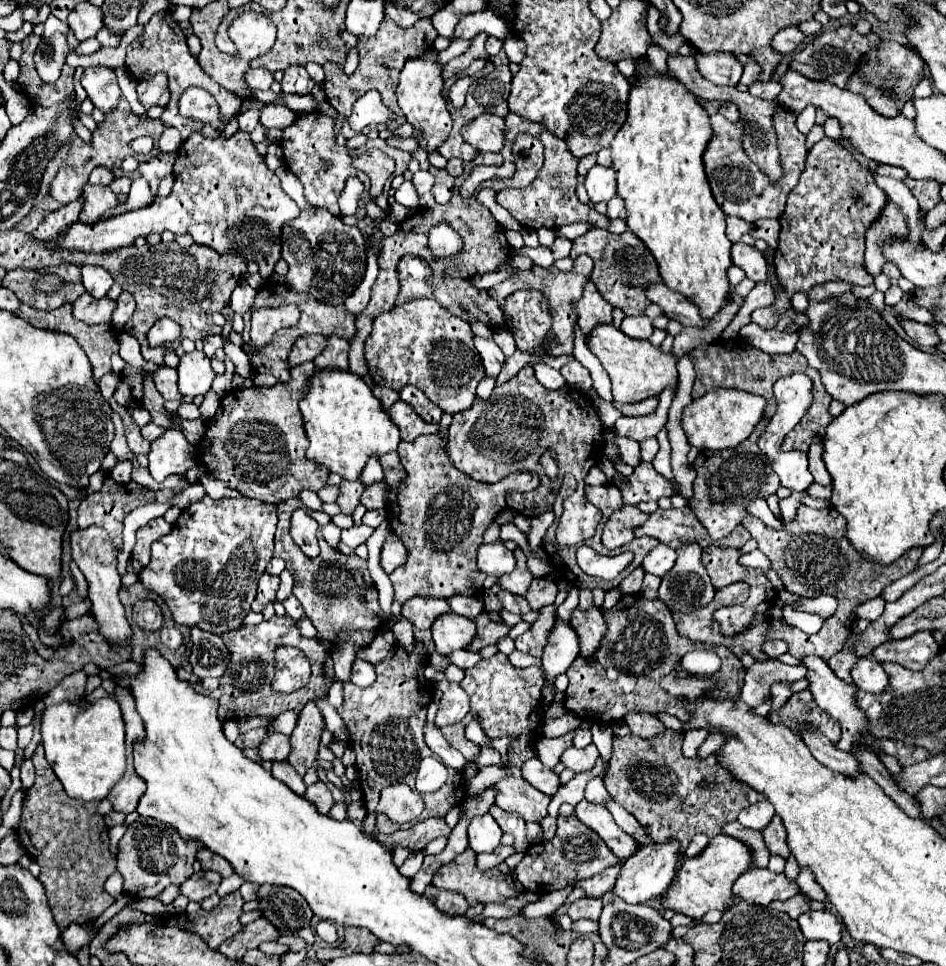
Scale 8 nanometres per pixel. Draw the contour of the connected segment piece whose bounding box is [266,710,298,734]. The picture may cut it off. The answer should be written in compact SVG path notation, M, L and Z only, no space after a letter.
M286 710L266 730L276 730L276 732L280 730L282 734L292 734L292 730L296 726L296 720L298 720L298 714L292 712L292 710Z

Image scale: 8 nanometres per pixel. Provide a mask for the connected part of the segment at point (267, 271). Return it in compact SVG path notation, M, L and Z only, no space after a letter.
M194 132L178 150L174 180L168 198L156 198L152 206L104 222L76 222L64 234L54 238L54 242L62 248L84 252L110 252L122 246L132 246L138 236L148 236L150 232L190 232L196 244L206 244L220 254L242 254L244 260L260 264L260 274L264 278L272 276L274 264L280 258L280 228L284 222L296 218L300 208L282 190L278 176L266 168L264 158L256 152L250 140L250 134L236 132L228 140L210 140Z

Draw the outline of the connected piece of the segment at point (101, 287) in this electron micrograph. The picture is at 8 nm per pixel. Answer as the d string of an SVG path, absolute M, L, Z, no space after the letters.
M82 266L82 284L86 292L94 298L104 298L114 284L112 276L100 266Z

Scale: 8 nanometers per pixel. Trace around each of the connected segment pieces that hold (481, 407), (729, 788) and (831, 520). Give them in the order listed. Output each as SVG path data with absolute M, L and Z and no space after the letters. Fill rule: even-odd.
M526 366L508 382L496 386L488 400L476 398L470 410L454 416L446 454L458 470L478 482L490 484L516 470L534 470L540 474L540 456L550 450L560 470L558 476L574 474L578 484L584 484L588 470L602 458L602 432L604 426L588 394L584 396L574 388L546 390L536 382L532 366ZM512 460L518 460L518 468L512 468Z
M664 730L654 738L614 736L610 768L604 780L614 802L630 812L652 840L666 842L674 836L682 844L680 852L688 848L694 834L702 832L714 838L722 832L722 824L736 820L742 808L766 798L730 778L714 756L706 760L684 758L680 752L682 740L684 734L674 730Z
M800 506L796 518L792 522L784 522L780 530L764 526L762 520L754 516L746 516L746 520L742 520L742 526L758 542L758 550L770 560L770 568L782 578L788 592L804 598L816 598L820 594L832 594L838 598L836 616L826 620L826 634L806 636L798 628L788 626L784 620L770 622L770 632L766 632L766 640L784 640L788 644L788 654L796 656L798 660L808 654L816 654L824 660L838 654L852 634L856 608L862 602L880 596L880 592L894 580L910 574L916 568L918 558L922 556L922 548L912 548L898 562L894 562L890 570L862 558L844 536L846 520L834 508L814 510L808 506Z

